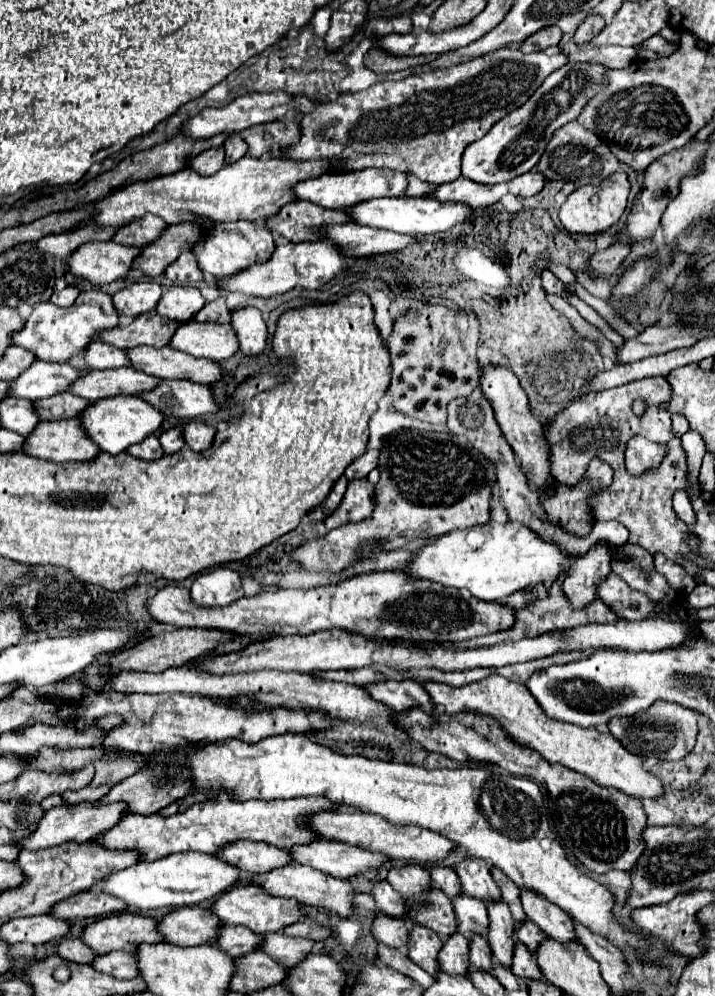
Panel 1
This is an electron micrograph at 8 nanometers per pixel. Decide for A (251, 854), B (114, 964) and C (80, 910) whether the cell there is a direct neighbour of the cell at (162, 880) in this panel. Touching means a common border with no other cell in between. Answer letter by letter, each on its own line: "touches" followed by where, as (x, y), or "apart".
A: touches (229, 862)
B: apart
C: touches (115, 896)

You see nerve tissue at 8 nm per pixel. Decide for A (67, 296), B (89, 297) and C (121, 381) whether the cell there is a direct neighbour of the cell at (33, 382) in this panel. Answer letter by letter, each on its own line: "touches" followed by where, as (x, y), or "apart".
A: apart
B: touches (52, 361)
C: touches (79, 379)

